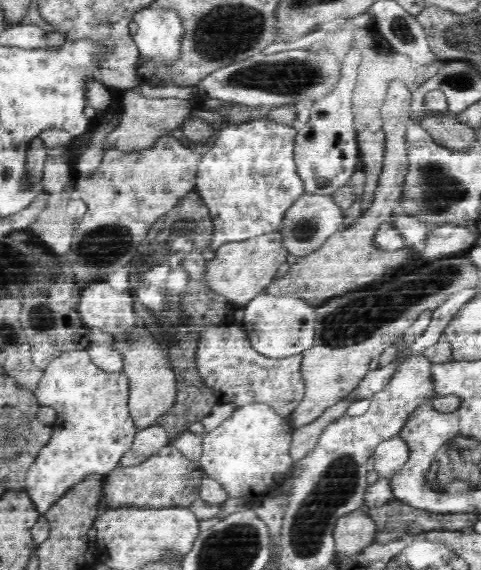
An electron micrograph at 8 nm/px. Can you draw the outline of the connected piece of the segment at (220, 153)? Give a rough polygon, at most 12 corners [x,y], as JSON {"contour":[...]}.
{"contour":[[293,125],[221,128],[195,178],[205,249],[277,231],[306,193]]}

